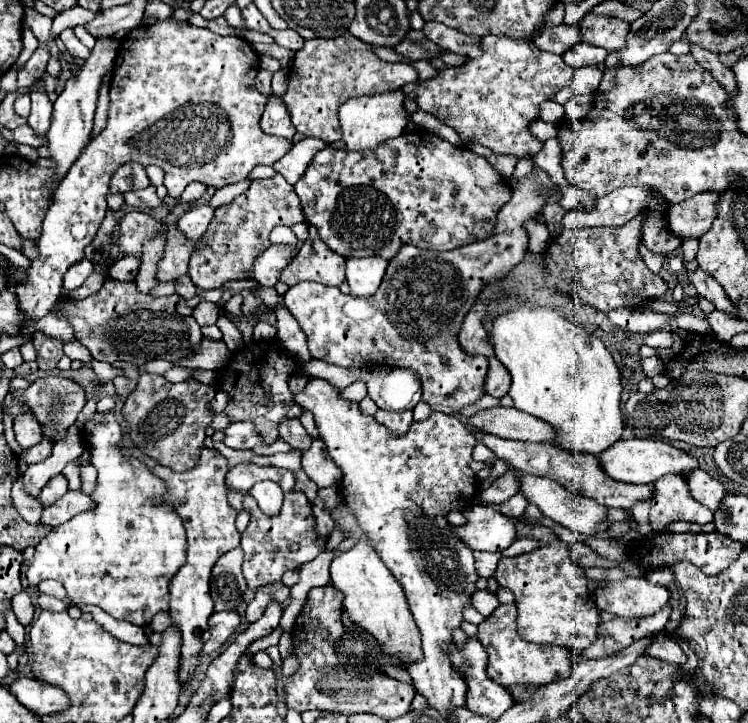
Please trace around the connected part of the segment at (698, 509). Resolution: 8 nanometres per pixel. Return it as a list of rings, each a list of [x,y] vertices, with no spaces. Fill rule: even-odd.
[[[660,477],[660,481],[654,483],[654,489],[656,493],[650,501],[650,527],[654,531],[662,531],[670,523],[682,519],[692,523],[710,523],[714,519],[712,511],[690,495],[684,477]]]

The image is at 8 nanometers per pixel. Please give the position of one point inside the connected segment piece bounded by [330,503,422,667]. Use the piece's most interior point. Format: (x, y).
(373, 598)

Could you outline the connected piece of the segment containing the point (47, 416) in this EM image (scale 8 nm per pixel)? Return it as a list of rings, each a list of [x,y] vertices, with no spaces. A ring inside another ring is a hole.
[[[52,375],[36,379],[28,389],[18,389],[14,395],[36,415],[40,423],[60,429],[68,429],[86,403],[86,393],[78,383]]]

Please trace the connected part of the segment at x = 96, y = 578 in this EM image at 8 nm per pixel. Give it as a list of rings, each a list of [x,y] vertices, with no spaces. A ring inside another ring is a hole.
[[[112,411],[94,413],[82,429],[82,445],[90,453],[88,463],[96,467],[98,481],[90,497],[96,501],[96,509],[92,513],[78,513],[72,521],[54,527],[34,551],[34,559],[28,565],[26,579],[30,585],[38,585],[46,579],[56,579],[64,585],[68,597],[78,605],[98,605],[114,619],[122,619],[144,627],[152,621],[152,617],[160,611],[168,611],[168,585],[176,575],[186,555],[186,533],[180,517],[172,509],[172,503],[166,499],[168,487],[160,477],[152,475],[152,471],[126,453],[122,445],[122,427]]]

